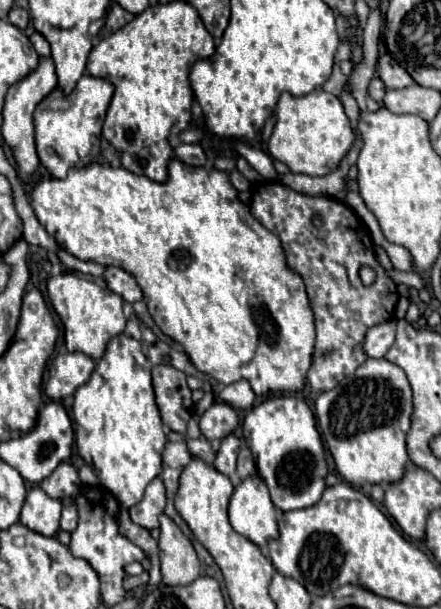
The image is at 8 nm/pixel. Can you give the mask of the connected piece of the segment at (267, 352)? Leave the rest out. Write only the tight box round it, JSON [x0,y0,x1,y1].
[30,157,314,395]

